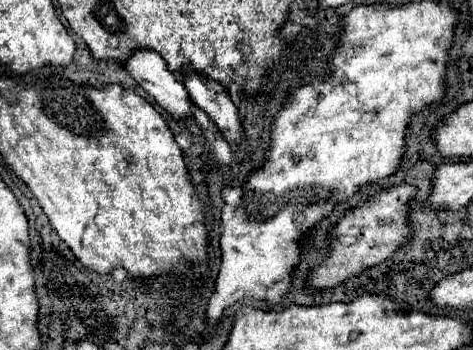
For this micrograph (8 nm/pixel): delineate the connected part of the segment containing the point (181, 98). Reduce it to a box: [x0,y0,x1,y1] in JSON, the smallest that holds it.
[126,51,194,121]

